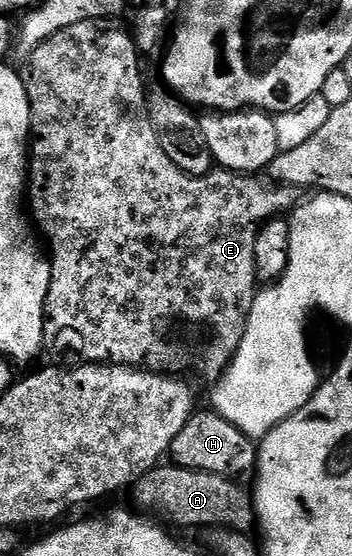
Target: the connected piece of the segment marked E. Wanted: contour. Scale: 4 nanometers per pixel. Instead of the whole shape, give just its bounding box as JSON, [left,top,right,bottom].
[23,17,300,382]

